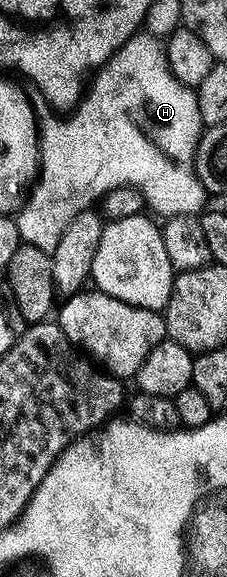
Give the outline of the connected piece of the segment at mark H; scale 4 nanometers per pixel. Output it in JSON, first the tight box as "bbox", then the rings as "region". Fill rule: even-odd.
{"bbox":[17,31,209,254],"region":[[[140,31],[135,36],[130,37],[117,52],[94,74],[95,82],[90,82],[89,88],[82,94],[81,100],[74,106],[71,116],[71,125],[55,125],[58,116],[47,115],[43,121],[40,120],[37,125],[37,138],[39,141],[39,168],[37,170],[37,180],[34,182],[33,188],[30,190],[29,196],[24,200],[21,208],[17,213],[19,222],[19,235],[24,245],[32,245],[41,251],[52,254],[57,247],[57,243],[61,243],[61,235],[65,235],[65,227],[69,227],[69,223],[73,223],[73,219],[77,219],[77,215],[81,215],[81,211],[92,208],[100,199],[104,198],[107,193],[115,188],[137,188],[142,190],[146,201],[146,208],[152,214],[160,213],[160,218],[176,217],[177,215],[199,215],[203,212],[204,205],[209,200],[207,188],[201,182],[195,173],[195,149],[199,146],[200,136],[205,128],[205,123],[201,119],[201,111],[199,110],[199,98],[196,90],[190,85],[182,85],[169,71],[169,63],[167,62],[167,51],[164,42],[153,34]],[[103,117],[111,117],[111,125],[107,125],[107,129],[111,129],[111,133],[103,133]],[[103,137],[111,137],[111,141],[107,141],[107,145],[111,145],[111,149],[115,149],[115,153],[111,153],[111,157],[107,157],[107,165],[103,165]]]}

